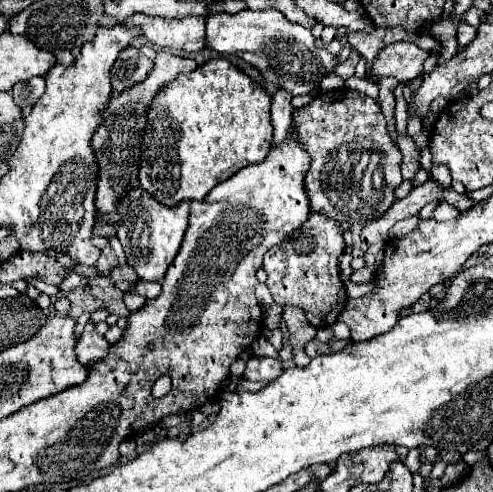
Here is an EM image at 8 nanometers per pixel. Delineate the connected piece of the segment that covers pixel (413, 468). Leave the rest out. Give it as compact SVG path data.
M419 448L410 449L403 464L407 466L412 473L418 472L421 467Z

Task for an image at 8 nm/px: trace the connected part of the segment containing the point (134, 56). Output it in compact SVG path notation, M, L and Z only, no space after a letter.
M127 47L127 51L119 53L119 59L115 61L115 67L111 69L111 81L113 81L113 91L125 91L131 89L133 85L141 83L153 69L153 61L145 57L139 49Z

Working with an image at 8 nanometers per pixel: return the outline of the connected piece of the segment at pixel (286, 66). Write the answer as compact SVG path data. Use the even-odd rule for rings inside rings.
M245 9L237 15L227 15L227 13L209 15L207 47L221 55L233 55L255 65L261 71L265 83L287 89L291 95L311 93L313 89L319 87L321 79L339 65L337 55L315 45L311 29L291 23L277 9L263 9L263 11Z

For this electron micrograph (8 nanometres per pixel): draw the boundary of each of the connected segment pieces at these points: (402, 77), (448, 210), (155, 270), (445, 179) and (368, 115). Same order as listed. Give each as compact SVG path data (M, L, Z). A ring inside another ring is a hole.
M393 43L381 49L375 65L373 75L385 77L391 75L399 83L409 83L417 75L423 73L423 61L429 57L429 51L419 49L415 43Z
M439 203L439 207L433 213L435 221L453 221L455 217L459 217L459 211L455 207L451 207L449 203Z
M135 187L123 195L117 207L117 213L121 217L117 223L117 237L127 255L127 263L137 271L141 279L161 281L181 247L187 229L189 201L183 201L175 207L167 207L153 199L153 195L149 195L143 187Z
M433 163L433 165L431 165L431 175L433 175L439 183L443 183L443 185L451 185L451 171L449 171L449 167L439 165L439 163Z
M339 89L331 93L323 93L315 97L309 105L295 109L295 125L299 131L299 141L307 147L313 163L305 179L307 195L311 199L311 211L323 211L325 215L331 215L333 219L339 219L341 223L349 225L367 225L375 219L379 219L395 201L395 189L401 185L401 151L391 141L391 135L387 131L387 121L381 113L381 107L371 97L351 91L351 89Z

